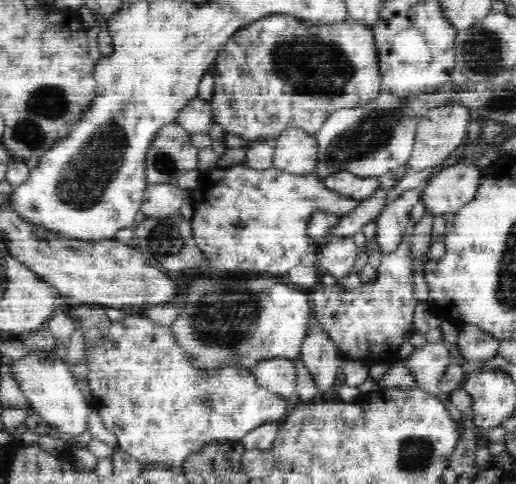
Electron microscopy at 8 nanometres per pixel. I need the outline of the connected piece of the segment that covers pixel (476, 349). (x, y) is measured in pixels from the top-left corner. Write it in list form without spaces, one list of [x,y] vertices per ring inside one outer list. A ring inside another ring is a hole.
[[[473,323],[460,324],[456,347],[467,361],[488,361],[499,354],[499,340]]]

